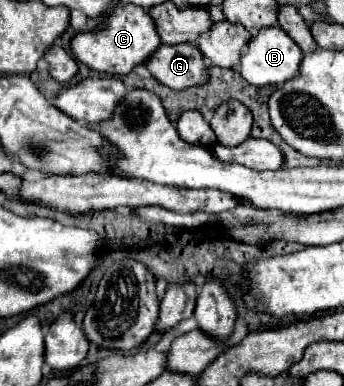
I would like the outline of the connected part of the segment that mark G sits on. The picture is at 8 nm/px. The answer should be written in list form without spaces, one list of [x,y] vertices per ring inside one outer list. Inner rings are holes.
[[[196,44],[160,46],[144,64],[158,82],[176,90],[204,84],[208,76],[204,56]]]

